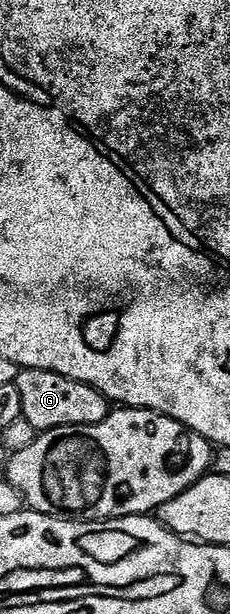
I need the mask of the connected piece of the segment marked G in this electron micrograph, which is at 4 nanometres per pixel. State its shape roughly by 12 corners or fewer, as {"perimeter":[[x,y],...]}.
{"perimeter":[[21,369],[21,416],[39,431],[103,423],[97,389],[42,369]]}

